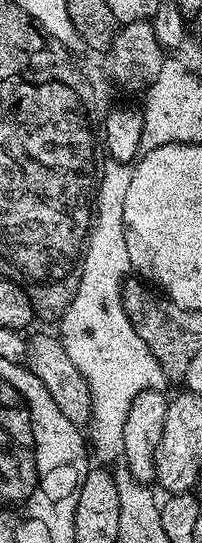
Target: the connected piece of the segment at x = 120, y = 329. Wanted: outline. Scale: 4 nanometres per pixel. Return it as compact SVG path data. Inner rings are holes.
M112 160L109 161L106 172L103 173L102 188L98 191L101 201L94 207L94 221L84 247L78 290L74 293L70 306L66 308L58 321L58 327L60 327L58 337L66 348L66 356L74 360L74 368L82 372L90 388L92 417L86 426L86 438L90 443L91 453L95 457L97 454L104 461L101 463L104 464L115 463L124 453L122 428L126 428L126 412L130 412L130 404L134 404L134 396L147 390L164 390L170 382L163 372L162 365L146 346L146 341L138 336L138 332L134 332L134 324L130 324L130 316L126 316L126 308L122 304L122 288L126 279L133 273L130 252L126 252L126 228L124 227L126 191L130 189L132 172L131 165Z

